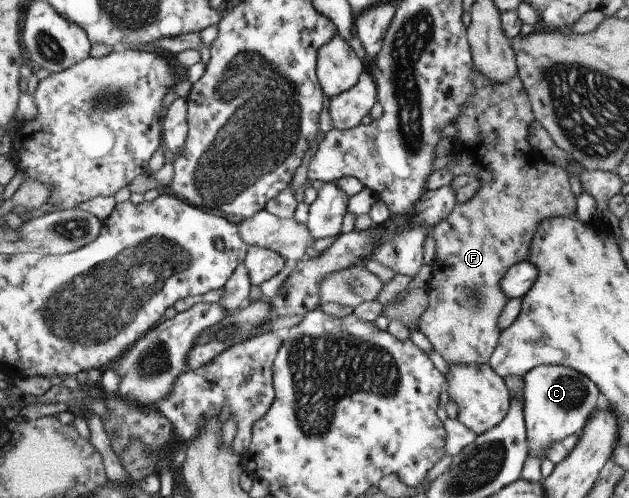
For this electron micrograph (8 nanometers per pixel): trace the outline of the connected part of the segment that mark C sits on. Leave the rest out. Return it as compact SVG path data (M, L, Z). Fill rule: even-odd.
M542 364L531 369L522 377L523 421L527 443L527 457L545 459L543 451L573 434L579 435L587 419L591 419L593 409L599 399L597 387L581 373L569 367Z

